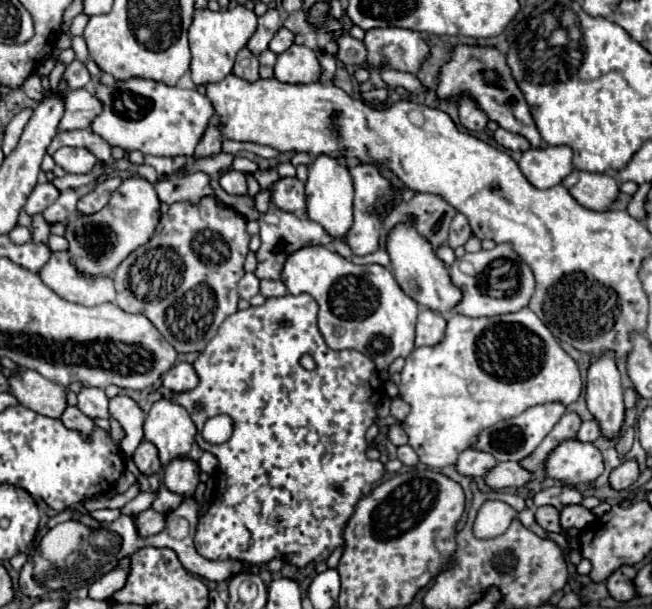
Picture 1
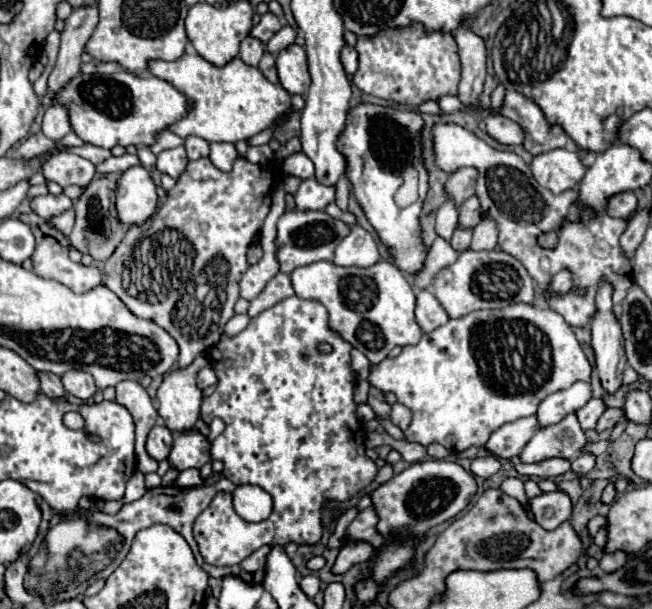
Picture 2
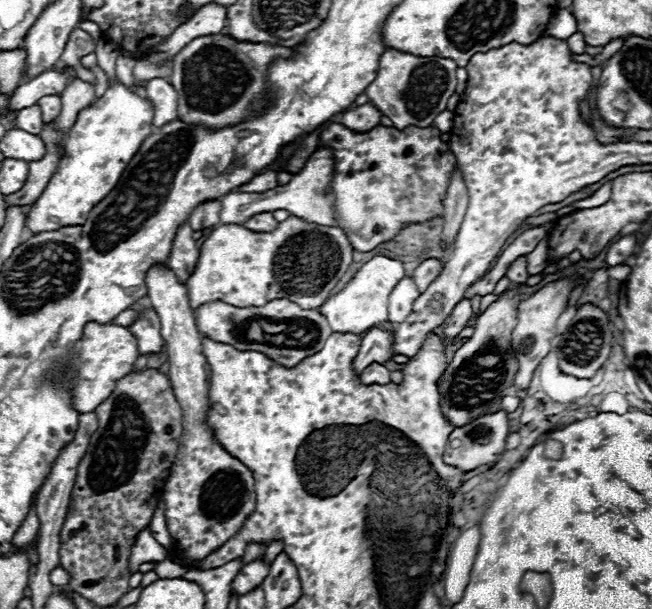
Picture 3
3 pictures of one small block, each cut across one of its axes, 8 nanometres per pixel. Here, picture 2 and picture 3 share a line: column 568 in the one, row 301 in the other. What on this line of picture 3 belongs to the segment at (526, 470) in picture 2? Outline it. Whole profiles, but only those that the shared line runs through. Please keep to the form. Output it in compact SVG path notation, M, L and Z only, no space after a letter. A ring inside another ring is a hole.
M470 300L458 302L456 308L452 310L452 314L444 322L444 338L448 342L452 342L462 332L462 328L468 326L470 318L472 318L472 304L470 304Z

